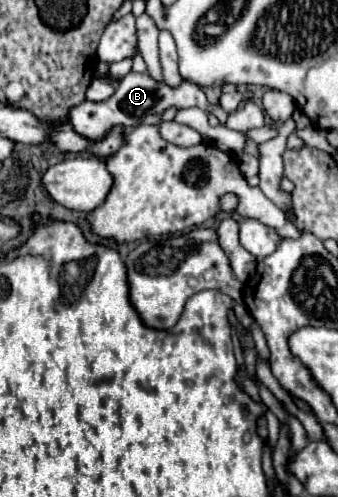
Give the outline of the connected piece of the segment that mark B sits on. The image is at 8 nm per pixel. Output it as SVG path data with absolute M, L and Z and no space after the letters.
M129 73L119 85L117 91L111 99L101 101L101 103L91 103L91 101L83 101L75 107L69 109L69 119L75 127L77 133L85 135L87 139L101 139L109 127L115 125L123 125L127 131L137 127L145 117L149 115L163 115L169 107L177 107L177 109L185 109L185 107L199 107L207 113L215 113L219 117L219 121L225 125L227 115L221 109L213 109L213 105L207 101L203 89L191 81L181 81L179 87L169 87L167 83L157 83L149 73Z

